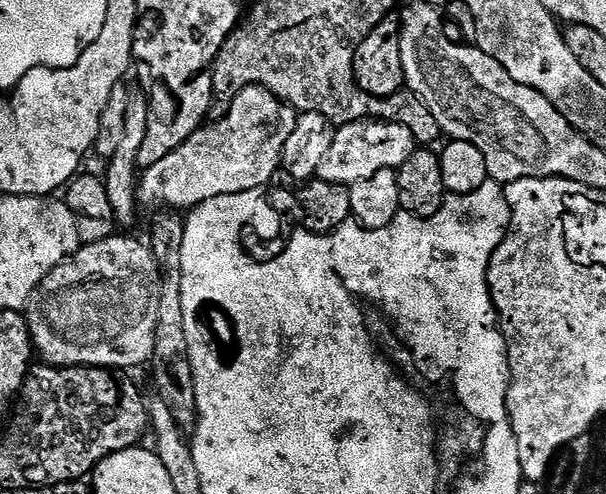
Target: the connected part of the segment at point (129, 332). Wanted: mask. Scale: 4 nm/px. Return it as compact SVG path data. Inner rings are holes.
M114 235L101 239L100 242L89 242L80 244L79 248L65 258L33 291L33 295L27 301L25 316L27 326L31 332L31 343L36 354L39 353L44 362L49 365L101 365L109 369L120 371L131 371L134 365L146 366L153 355L153 335L157 331L157 307L161 307L161 291L163 290L163 271L159 268L159 263L151 253L150 244L138 241L135 237L120 237Z

